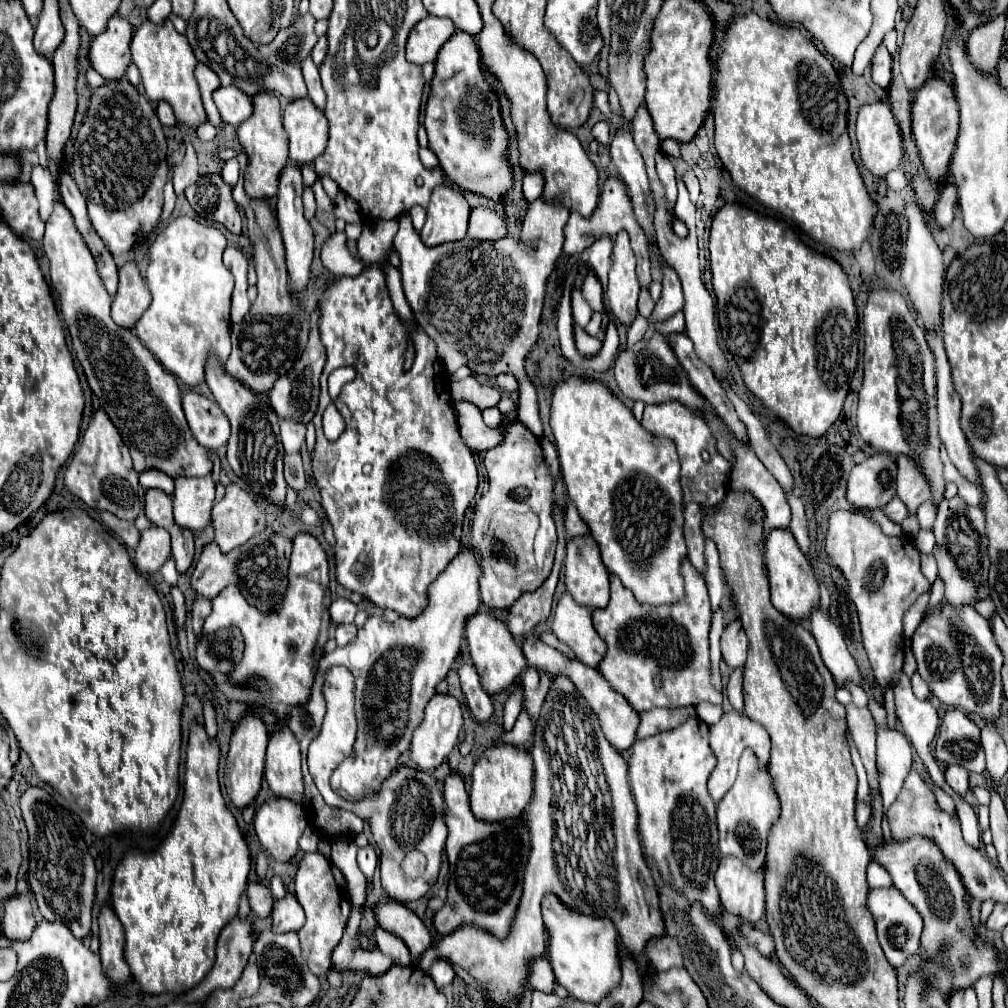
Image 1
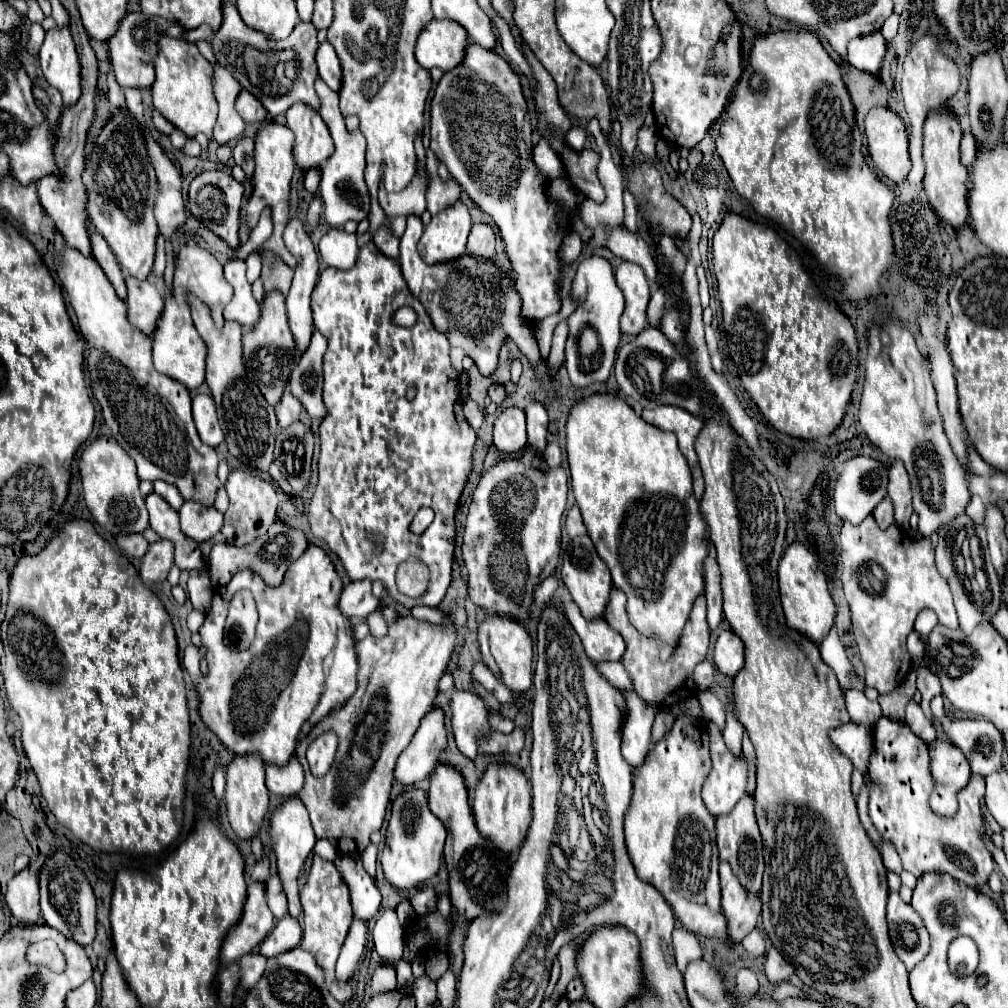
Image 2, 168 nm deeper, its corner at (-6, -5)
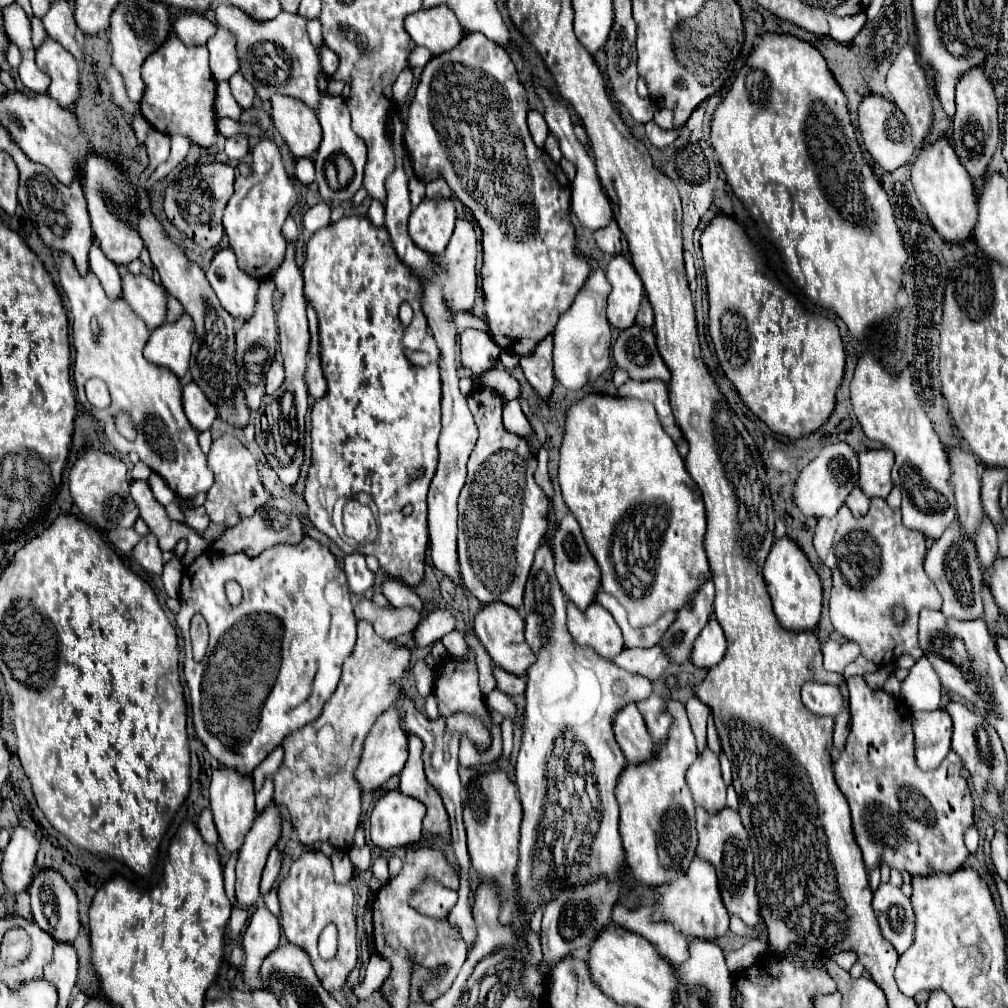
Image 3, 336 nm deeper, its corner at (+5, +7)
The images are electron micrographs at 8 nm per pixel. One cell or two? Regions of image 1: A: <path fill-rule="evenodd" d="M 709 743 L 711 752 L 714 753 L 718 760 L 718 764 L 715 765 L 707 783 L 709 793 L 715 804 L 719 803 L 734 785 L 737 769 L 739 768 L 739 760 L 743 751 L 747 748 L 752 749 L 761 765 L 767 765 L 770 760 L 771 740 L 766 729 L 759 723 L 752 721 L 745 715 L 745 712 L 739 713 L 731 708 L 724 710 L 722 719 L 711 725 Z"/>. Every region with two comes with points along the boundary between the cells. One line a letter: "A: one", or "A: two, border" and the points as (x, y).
A: one

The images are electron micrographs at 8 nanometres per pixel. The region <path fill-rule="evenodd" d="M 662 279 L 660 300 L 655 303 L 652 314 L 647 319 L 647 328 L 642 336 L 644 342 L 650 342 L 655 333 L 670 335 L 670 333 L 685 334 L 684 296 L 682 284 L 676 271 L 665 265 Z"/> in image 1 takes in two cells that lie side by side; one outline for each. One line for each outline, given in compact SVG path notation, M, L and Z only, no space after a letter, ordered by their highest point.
M665 265L664 268L664 279L661 281L663 287L662 297L655 303L656 307L647 319L647 328L642 336L644 342L650 342L655 333L660 333L658 327L656 327L657 323L662 323L679 311L684 310L685 302L680 278L671 266Z
M679 311L676 315L673 315L670 319L666 319L662 323L657 323L656 327L658 327L658 331L664 336L670 335L670 333L681 333L685 334L685 317L684 312Z

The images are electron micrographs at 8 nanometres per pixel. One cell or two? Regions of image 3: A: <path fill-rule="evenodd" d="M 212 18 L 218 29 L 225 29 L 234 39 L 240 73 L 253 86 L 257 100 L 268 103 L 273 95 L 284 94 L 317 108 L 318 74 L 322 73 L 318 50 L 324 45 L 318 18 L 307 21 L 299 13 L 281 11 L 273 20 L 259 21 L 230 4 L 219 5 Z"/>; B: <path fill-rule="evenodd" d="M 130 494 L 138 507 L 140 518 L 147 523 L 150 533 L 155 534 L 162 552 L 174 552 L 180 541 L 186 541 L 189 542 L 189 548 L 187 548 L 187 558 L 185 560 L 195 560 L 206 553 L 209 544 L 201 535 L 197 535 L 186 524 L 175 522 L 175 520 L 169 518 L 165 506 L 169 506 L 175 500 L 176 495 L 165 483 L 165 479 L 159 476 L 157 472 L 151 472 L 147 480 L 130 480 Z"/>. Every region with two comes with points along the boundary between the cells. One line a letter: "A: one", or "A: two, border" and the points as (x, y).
A: two, border (308, 21), (305, 24), (305, 29), (308, 38), (317, 51)
B: two, border (147, 480), (146, 482), (152, 495), (164, 507)

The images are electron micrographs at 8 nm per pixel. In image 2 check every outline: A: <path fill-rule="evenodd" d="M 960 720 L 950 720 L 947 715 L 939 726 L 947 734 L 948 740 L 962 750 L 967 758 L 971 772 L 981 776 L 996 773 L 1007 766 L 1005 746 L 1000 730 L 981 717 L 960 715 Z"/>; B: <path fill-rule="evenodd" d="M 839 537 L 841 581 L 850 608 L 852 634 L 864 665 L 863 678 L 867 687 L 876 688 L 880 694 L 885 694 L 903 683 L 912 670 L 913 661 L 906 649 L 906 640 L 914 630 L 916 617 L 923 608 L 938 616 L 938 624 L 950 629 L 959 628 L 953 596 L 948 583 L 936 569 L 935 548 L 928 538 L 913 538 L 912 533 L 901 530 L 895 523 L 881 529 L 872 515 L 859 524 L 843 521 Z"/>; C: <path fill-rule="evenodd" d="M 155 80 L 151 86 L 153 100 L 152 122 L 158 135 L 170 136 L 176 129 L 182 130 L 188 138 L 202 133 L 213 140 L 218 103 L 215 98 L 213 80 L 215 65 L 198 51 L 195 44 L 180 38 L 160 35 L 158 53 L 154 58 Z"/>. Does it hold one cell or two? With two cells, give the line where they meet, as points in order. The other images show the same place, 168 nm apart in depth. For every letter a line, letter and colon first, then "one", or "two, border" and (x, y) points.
A: one
B: one
C: two, border (155, 108), (165, 119), (175, 127)

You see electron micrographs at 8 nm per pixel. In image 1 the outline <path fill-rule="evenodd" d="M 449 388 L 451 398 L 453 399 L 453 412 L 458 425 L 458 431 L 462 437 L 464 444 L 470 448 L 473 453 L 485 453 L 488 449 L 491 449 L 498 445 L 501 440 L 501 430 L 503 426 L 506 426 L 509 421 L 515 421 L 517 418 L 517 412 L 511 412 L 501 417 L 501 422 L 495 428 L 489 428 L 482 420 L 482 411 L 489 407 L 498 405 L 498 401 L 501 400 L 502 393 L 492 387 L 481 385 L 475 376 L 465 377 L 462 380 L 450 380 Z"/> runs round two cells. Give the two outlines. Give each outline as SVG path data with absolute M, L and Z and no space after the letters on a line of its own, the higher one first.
M475 376L465 377L462 380L450 380L449 388L453 400L464 400L476 405L480 412L498 405L502 396L500 390L481 385Z
M453 400L453 412L462 441L473 453L485 453L498 445L503 426L517 419L517 412L511 412L501 417L497 427L489 428L482 420L480 409L464 400Z

